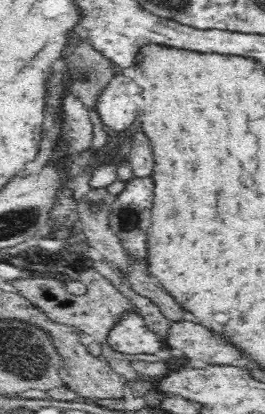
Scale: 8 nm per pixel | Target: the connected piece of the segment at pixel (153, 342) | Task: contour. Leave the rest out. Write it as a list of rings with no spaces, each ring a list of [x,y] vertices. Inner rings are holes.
[[[137,308],[127,310],[115,322],[115,326],[108,334],[109,345],[113,350],[128,355],[159,354],[161,352],[161,339],[148,329],[144,318]]]

